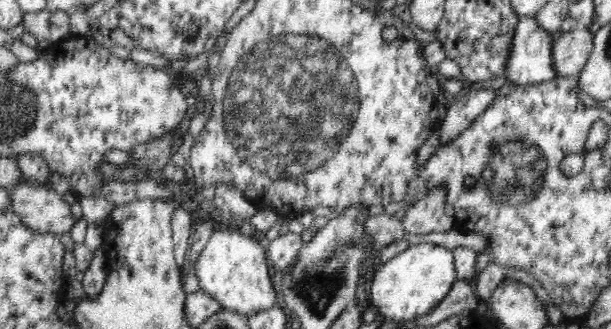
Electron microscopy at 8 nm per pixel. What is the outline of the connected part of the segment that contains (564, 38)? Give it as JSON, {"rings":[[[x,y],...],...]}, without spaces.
{"rings":[[[578,26],[573,31],[560,32],[553,41],[553,66],[557,77],[577,76],[593,49],[594,30]]]}

